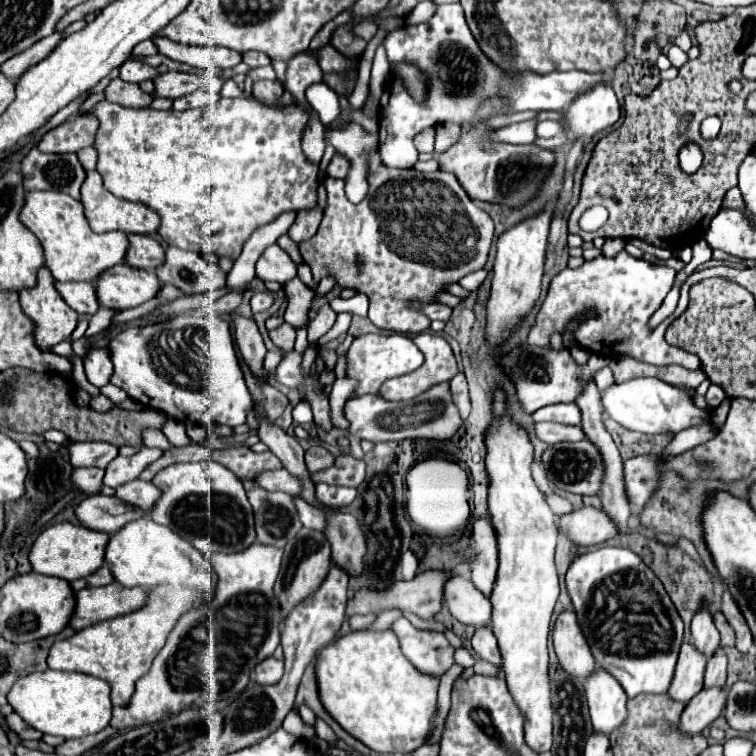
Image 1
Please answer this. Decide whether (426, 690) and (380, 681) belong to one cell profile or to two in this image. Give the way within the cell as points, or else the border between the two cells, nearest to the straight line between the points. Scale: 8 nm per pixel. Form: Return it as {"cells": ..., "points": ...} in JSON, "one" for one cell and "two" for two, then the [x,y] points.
{"cells":"one","points":[[401,688]]}

